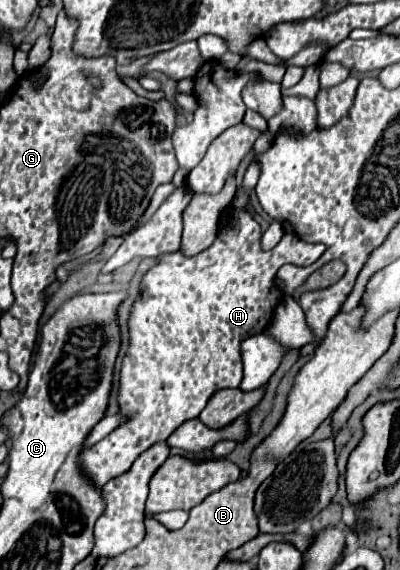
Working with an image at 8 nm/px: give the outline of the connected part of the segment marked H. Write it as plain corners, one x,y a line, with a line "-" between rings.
229,207
227,229
219,229
217,239
205,251
187,257
181,249
159,255
157,265
153,265
141,279
141,293
137,295
131,315
129,315
129,347
119,371
119,413
127,419
111,431
103,441
95,443
91,449
79,453
79,467
91,483
101,489
109,479
121,475
131,467
143,449
151,443
165,441
183,421
199,417
207,399
215,389
239,387
243,379
243,365
239,345
243,339
263,333
271,323
273,309
281,299
275,291
273,279
281,265
311,265
323,251
323,243
307,243
295,234
285,233
281,241
271,249
263,251
259,245
261,227
245,209

